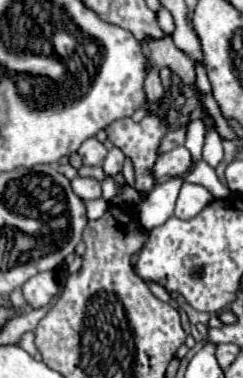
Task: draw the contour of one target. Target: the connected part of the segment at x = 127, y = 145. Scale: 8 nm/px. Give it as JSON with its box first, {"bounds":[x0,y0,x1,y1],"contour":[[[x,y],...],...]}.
{"bounds":[108,115,170,193],"contour":[[[148,115],[144,117],[142,121],[132,121],[130,117],[124,117],[124,119],[118,119],[114,121],[112,125],[108,125],[108,139],[118,147],[122,149],[122,153],[132,161],[134,165],[134,189],[138,193],[150,193],[152,187],[158,183],[152,169],[154,169],[154,163],[158,161],[160,157],[160,141],[166,137],[170,129],[170,123],[166,117],[158,117],[158,115]]]}

